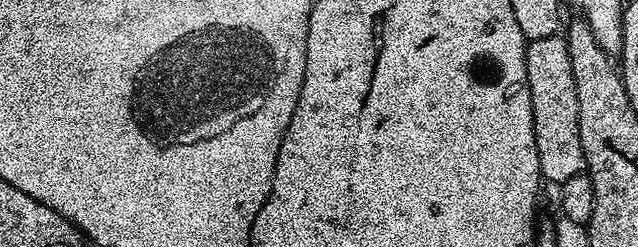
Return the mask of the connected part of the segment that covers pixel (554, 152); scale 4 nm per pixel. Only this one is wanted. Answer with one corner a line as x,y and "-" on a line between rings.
556,33
549,37
532,39
527,44
525,53
525,69
529,85
530,107
533,109
533,129
537,141
537,163
539,173
544,180
554,185
569,181
569,177
577,177
587,170
585,153
581,149
581,125
577,109
577,81
573,81
573,61
569,57
569,45
562,34

